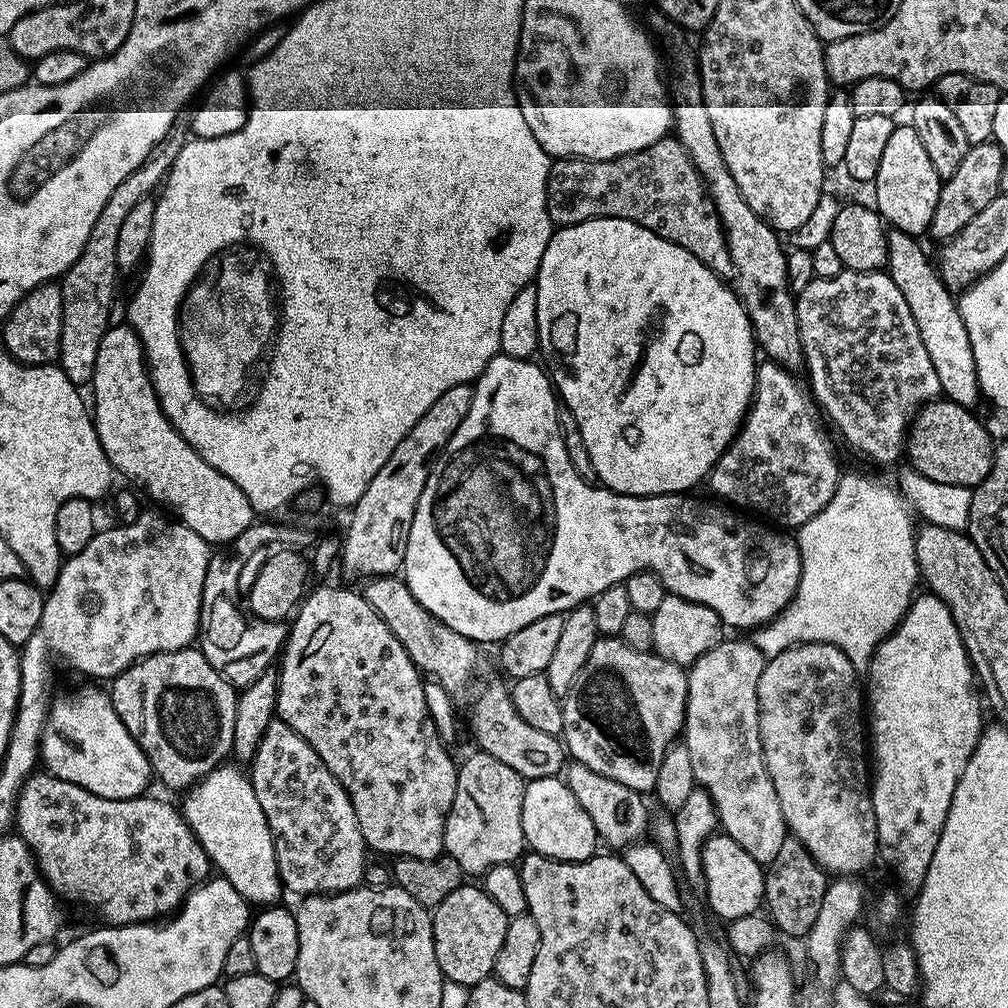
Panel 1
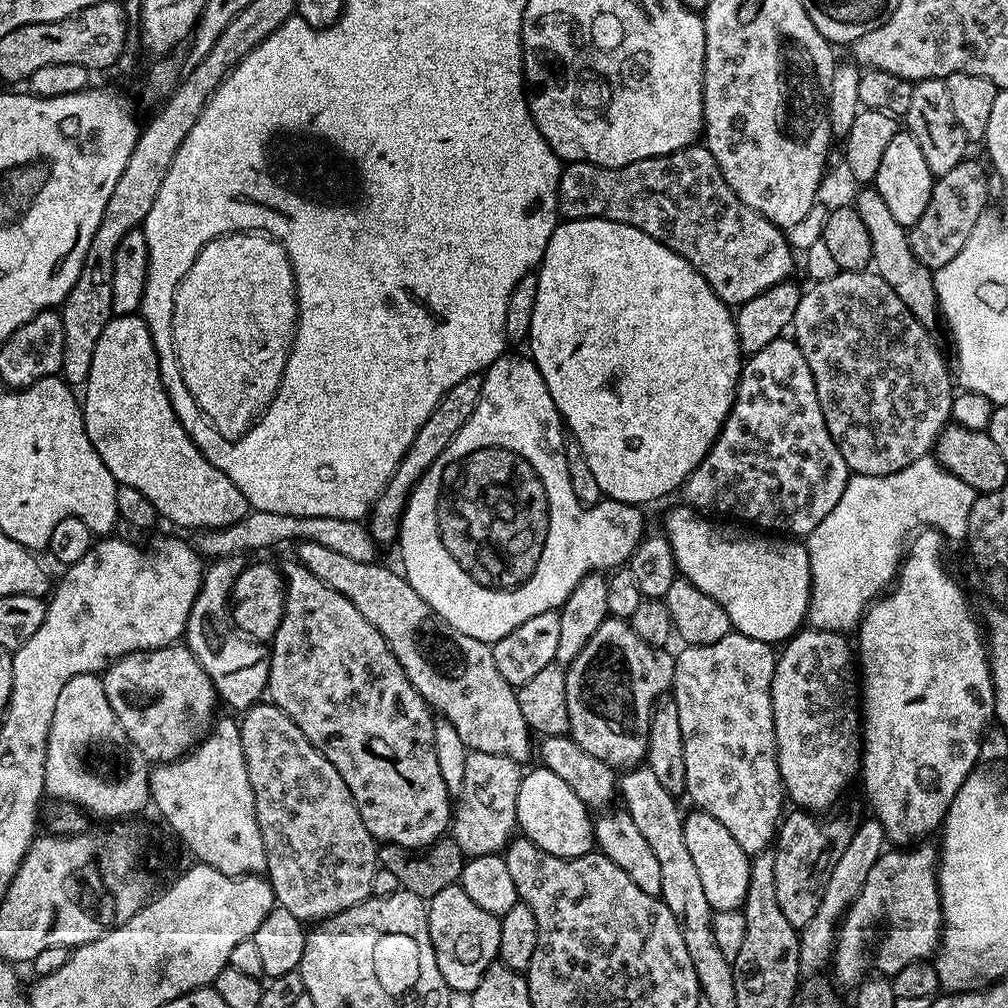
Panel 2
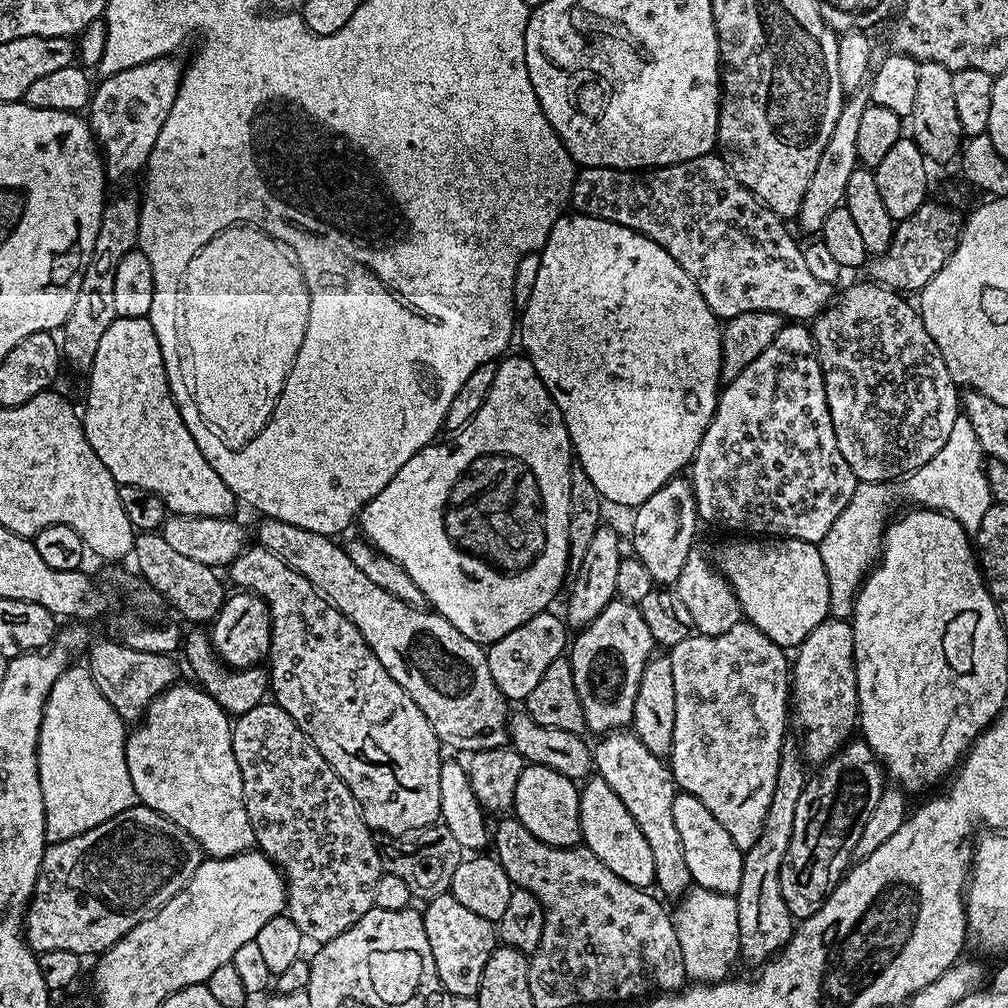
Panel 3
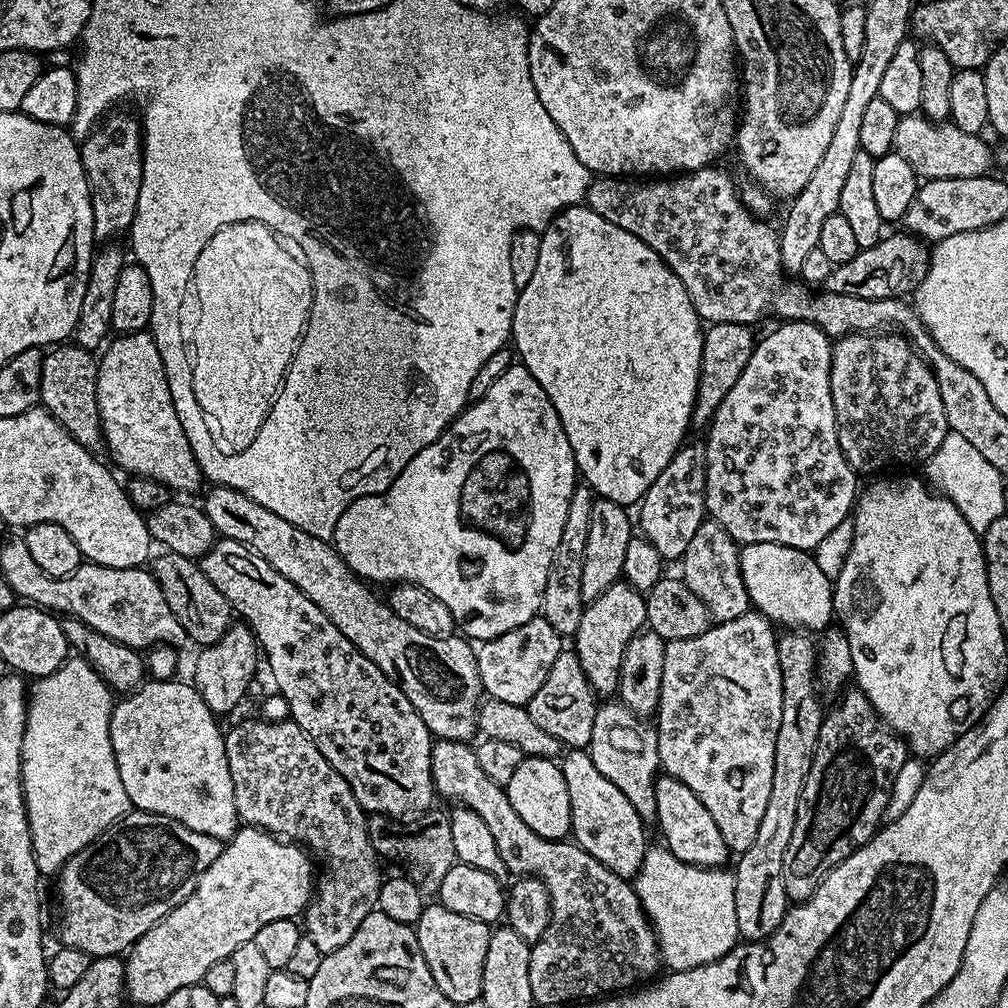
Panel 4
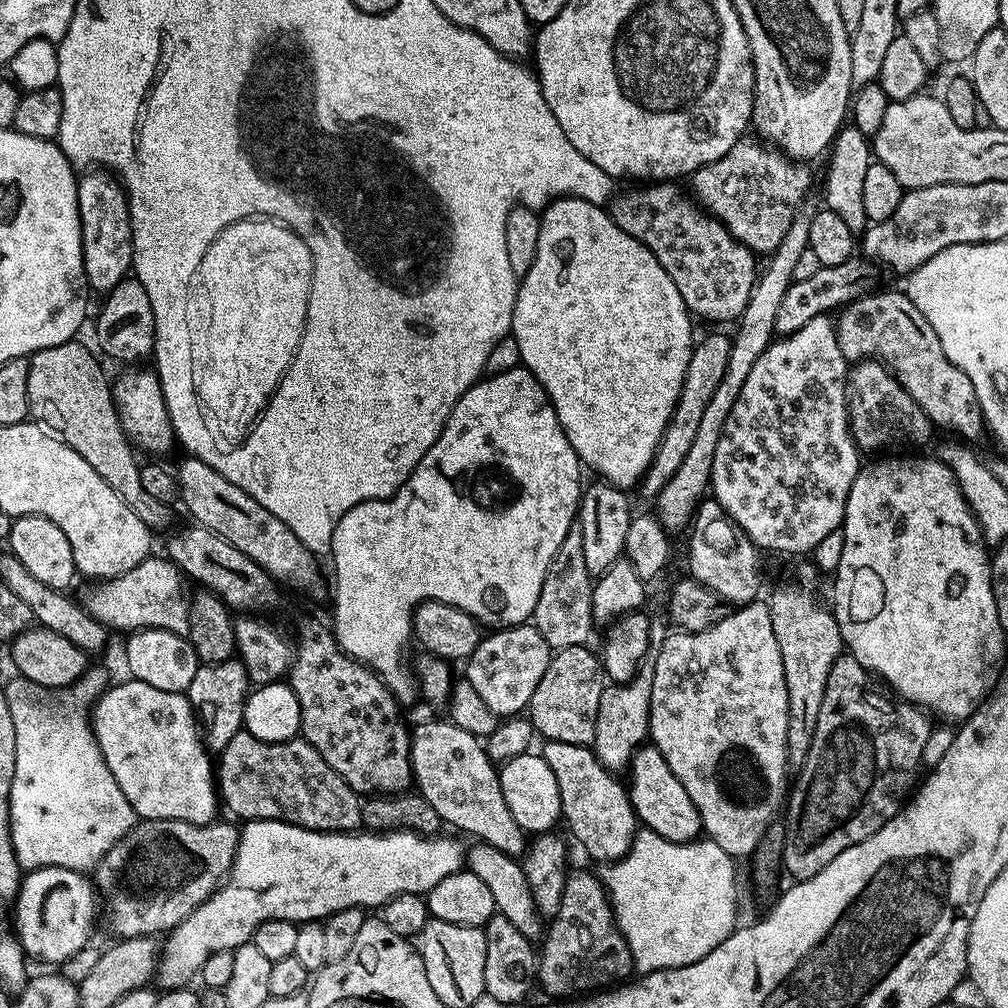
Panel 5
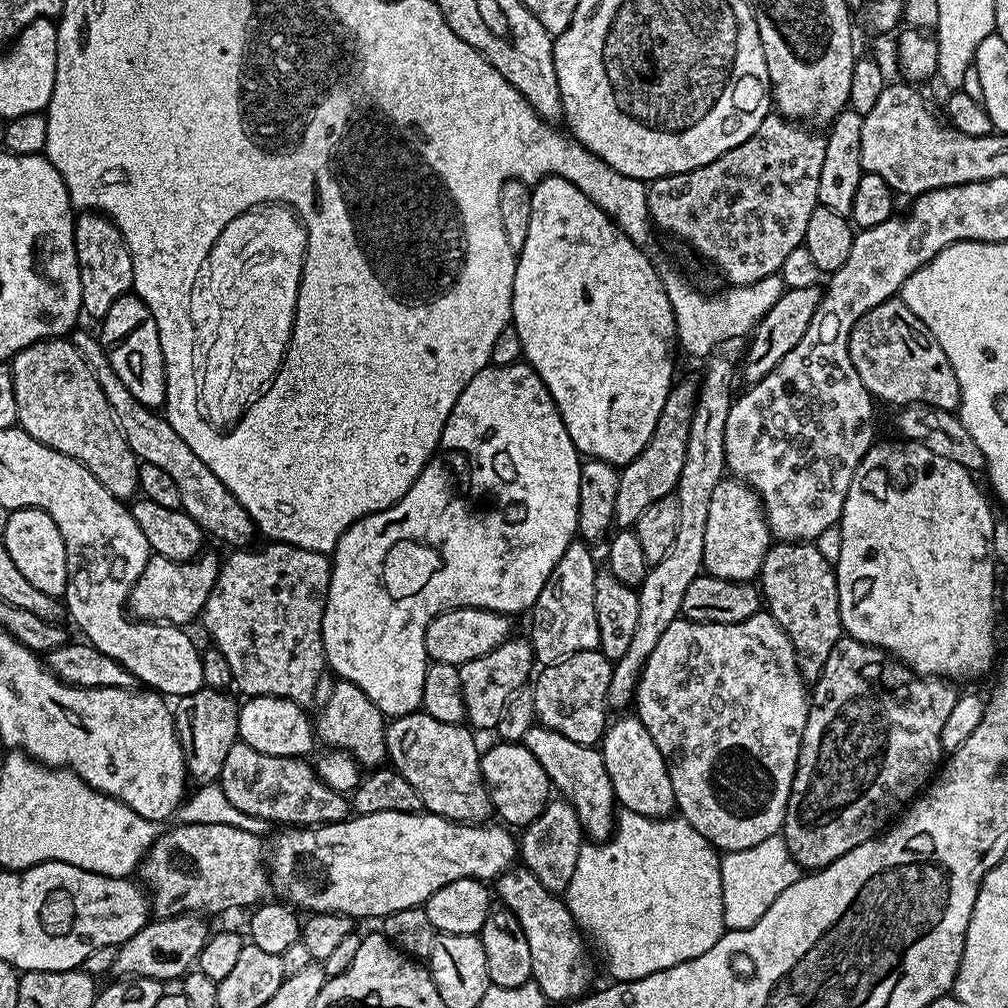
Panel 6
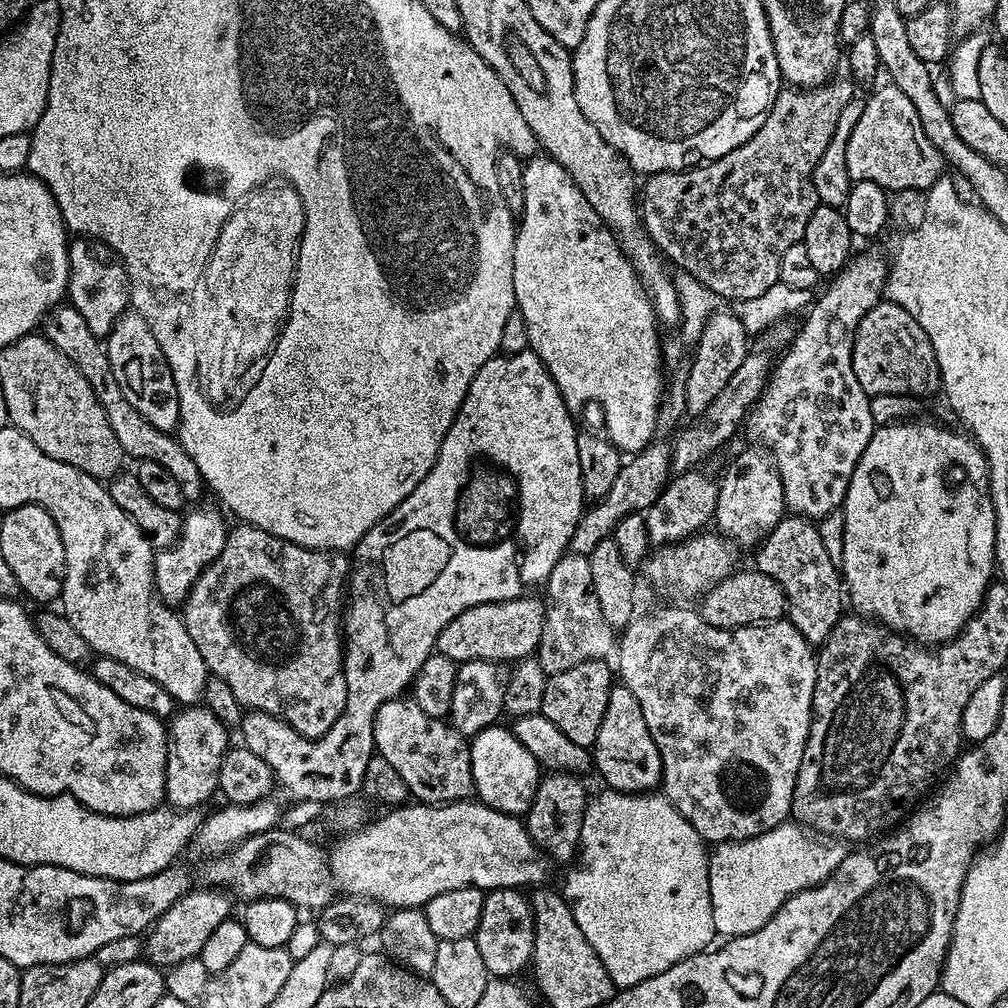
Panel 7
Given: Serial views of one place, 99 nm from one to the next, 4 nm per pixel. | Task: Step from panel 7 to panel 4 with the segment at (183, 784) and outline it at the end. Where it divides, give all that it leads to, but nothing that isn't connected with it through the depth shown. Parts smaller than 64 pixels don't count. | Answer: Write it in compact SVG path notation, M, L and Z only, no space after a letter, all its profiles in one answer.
M236 622L220 641L201 647L196 653L196 665L192 668L190 680L202 702L206 702L208 709L217 714L234 711L243 702L256 676L256 667L262 664L262 649L256 635L247 624Z

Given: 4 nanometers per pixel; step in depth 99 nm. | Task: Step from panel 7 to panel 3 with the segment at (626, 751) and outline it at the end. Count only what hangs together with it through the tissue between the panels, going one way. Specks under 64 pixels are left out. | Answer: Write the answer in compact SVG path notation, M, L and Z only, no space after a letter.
M677 791L674 798L674 827L678 829L678 838L686 854L686 866L692 875L692 883L697 888L705 888L718 894L735 896L742 882L742 862L744 852L734 846L734 838L726 834L726 829L688 792Z

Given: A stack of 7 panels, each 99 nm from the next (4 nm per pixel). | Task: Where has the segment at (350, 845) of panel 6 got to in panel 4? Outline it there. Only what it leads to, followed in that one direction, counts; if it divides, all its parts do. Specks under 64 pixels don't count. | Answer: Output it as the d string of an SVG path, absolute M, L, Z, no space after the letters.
M241 827L236 835L221 847L218 858L214 858L214 862L210 862L210 870L206 870L206 874L202 874L202 878L198 878L196 892L190 894L190 898L186 898L186 902L174 906L174 910L170 910L170 914L166 914L166 918L162 918L157 924L150 926L150 930L146 930L146 934L142 934L142 938L138 938L138 942L132 945L127 953L124 965L124 986L127 999L129 1001L132 999L136 1004L159 1006L162 1002L166 1002L166 998L170 998L170 994L174 994L174 990L182 990L191 984L201 983L206 970L210 970L210 966L214 966L214 962L222 962L229 959L234 954L234 950L238 950L238 946L255 940L258 930L262 930L262 926L266 926L266 922L278 922L279 920L290 920L299 917L304 909L308 907L308 901L311 900L313 891L314 860L301 845L291 843L279 836L274 836L270 832L263 832L261 828Z

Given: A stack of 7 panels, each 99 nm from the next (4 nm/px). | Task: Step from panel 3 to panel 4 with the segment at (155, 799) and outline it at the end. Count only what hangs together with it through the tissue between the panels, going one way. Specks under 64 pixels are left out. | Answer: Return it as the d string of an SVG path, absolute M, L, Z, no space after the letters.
M150 680L121 695L112 705L110 742L114 746L118 774L122 774L122 786L126 786L129 805L137 812L153 812L174 818L182 822L182 826L198 830L198 834L227 842L238 831L238 817L234 806L234 782L226 762L224 732L216 725L217 713L208 709L191 683Z

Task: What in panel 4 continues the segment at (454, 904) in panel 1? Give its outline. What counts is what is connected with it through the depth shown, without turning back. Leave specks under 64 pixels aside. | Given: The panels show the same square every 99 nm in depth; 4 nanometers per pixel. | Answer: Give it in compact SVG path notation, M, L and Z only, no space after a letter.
M439 902L425 903L414 929L422 958L426 966L430 966L438 990L446 994L448 1001L459 1006L462 1002L480 999L482 966L486 962L486 946L490 946L493 929L481 920L466 918L466 914L454 914L454 910L446 910L446 906Z

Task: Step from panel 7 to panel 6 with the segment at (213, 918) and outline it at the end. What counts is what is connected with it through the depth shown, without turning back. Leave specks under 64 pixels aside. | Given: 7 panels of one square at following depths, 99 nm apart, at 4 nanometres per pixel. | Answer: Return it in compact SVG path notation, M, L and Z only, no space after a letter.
M200 914L171 916L165 920L153 919L142 926L134 938L117 947L111 971L116 972L115 975L120 978L141 976L161 982L179 981L199 961L202 946L208 940L210 928L204 925L204 920L205 917Z

